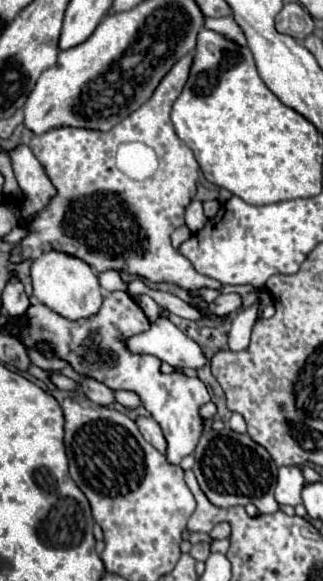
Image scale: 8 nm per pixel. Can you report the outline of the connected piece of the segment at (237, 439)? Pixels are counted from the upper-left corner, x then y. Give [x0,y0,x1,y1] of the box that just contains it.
[192,427,278,513]

